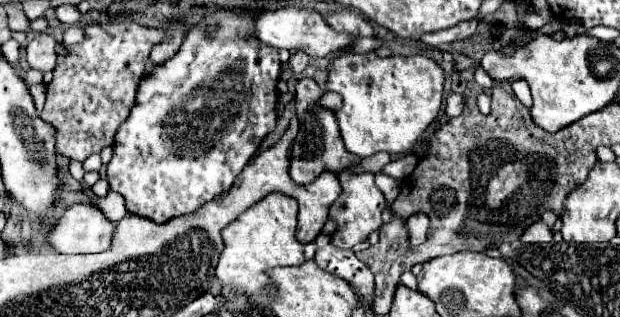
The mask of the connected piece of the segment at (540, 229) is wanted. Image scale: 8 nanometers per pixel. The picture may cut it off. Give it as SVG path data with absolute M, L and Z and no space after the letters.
M540 220L528 226L528 230L522 234L524 244L540 244L540 242L552 242L552 230Z

